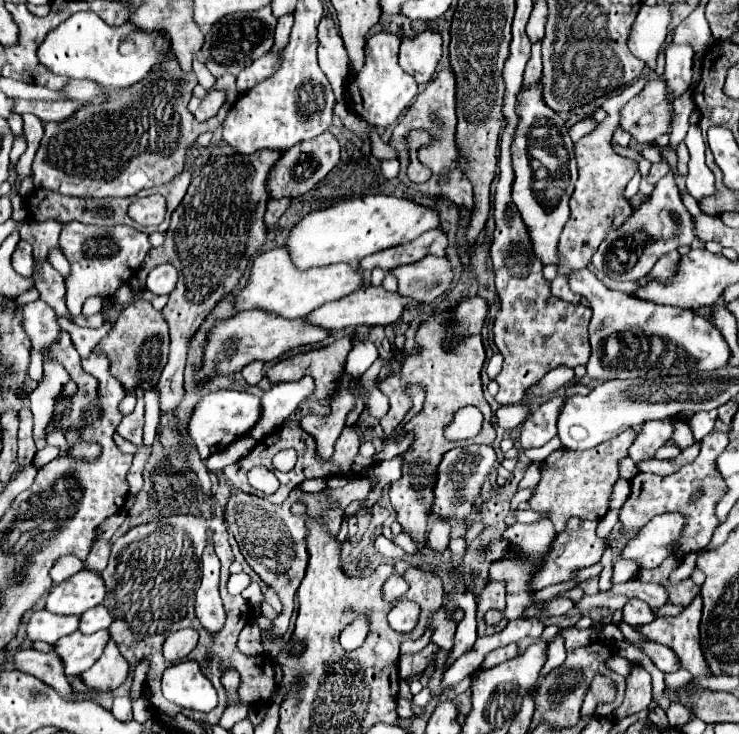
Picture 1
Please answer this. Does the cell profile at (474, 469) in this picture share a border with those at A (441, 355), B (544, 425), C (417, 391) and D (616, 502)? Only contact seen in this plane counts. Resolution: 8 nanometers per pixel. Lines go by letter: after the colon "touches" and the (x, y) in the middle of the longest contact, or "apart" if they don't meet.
A: touches (437, 477)
B: apart
C: apart
D: apart

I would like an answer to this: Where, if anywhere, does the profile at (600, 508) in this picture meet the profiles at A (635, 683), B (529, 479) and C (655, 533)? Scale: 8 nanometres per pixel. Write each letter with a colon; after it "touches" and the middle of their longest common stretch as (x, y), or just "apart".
A: apart
B: touches (541, 476)
C: apart

